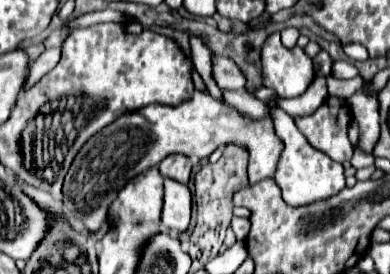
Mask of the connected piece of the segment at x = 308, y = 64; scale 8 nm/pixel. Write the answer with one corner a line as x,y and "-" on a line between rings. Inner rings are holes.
274,32
274,34
270,34
266,38
266,42
264,42
262,50
260,50
260,62
262,62
262,84
266,88
272,88
278,98
296,98
302,92
306,92
306,88
314,80
312,58
308,58
302,48
290,48
288,50
280,42
278,32

